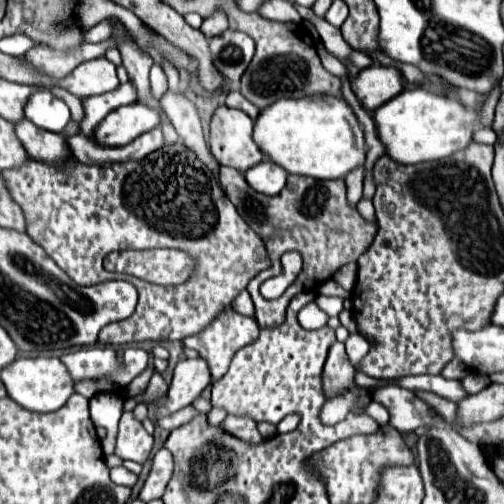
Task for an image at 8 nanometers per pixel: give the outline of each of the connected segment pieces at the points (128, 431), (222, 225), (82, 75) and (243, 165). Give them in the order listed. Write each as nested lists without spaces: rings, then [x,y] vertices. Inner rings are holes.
[[[123,412],[119,420],[119,433],[115,455],[121,459],[131,459],[143,463],[153,447],[153,437],[143,429],[141,421],[135,419],[133,412]]]
[[[165,145],[145,159],[129,161],[129,163],[103,163],[85,165],[75,157],[69,157],[63,165],[51,165],[45,161],[37,161],[29,157],[17,169],[3,171],[5,187],[9,189],[13,201],[21,205],[25,217],[27,235],[37,241],[45,253],[77,283],[77,285],[95,285],[103,281],[129,281],[135,285],[139,293],[137,309],[131,317],[111,323],[101,329],[99,343],[105,345],[125,345],[133,341],[175,341],[185,339],[189,335],[199,333],[201,329],[209,327],[215,317],[219,317],[225,307],[233,303],[237,293],[245,291],[249,281],[263,269],[271,265],[265,243],[257,233],[239,217],[233,203],[223,195],[221,187],[209,167],[197,159],[197,155],[185,145]],[[153,247],[175,247],[181,249],[197,259],[195,275],[187,285],[177,287],[161,287],[139,281],[131,275],[109,273],[103,269],[103,259],[111,251],[127,251],[127,249],[153,249]]]
[[[105,57],[83,61],[63,81],[59,81],[59,87],[67,89],[69,93],[81,99],[113,91],[117,85],[119,79],[115,73],[115,65],[109,63]]]
[[[217,107],[211,119],[209,145],[211,153],[221,165],[247,171],[263,159],[261,149],[253,141],[255,121],[231,107]]]

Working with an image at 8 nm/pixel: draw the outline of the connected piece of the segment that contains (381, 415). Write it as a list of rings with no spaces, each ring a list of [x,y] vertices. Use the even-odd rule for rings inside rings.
[[[371,401],[367,407],[365,407],[365,413],[371,415],[379,425],[387,425],[389,423],[389,413],[383,409],[383,405],[379,405],[377,401]]]

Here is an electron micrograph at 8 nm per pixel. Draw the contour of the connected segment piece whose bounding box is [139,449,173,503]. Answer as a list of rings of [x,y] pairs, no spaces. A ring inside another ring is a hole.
[[[159,449],[155,455],[153,455],[153,463],[151,463],[151,471],[145,479],[145,485],[139,493],[139,499],[141,501],[153,501],[153,499],[161,499],[169,479],[171,479],[171,473],[173,473],[173,457],[167,449]]]

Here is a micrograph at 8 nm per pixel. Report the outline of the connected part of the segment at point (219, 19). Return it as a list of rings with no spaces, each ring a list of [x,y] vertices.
[[[221,13],[205,19],[203,25],[201,25],[201,33],[203,33],[207,39],[211,39],[211,37],[215,37],[215,35],[221,35],[225,29],[227,29],[227,19],[225,19],[225,15],[221,15]]]

